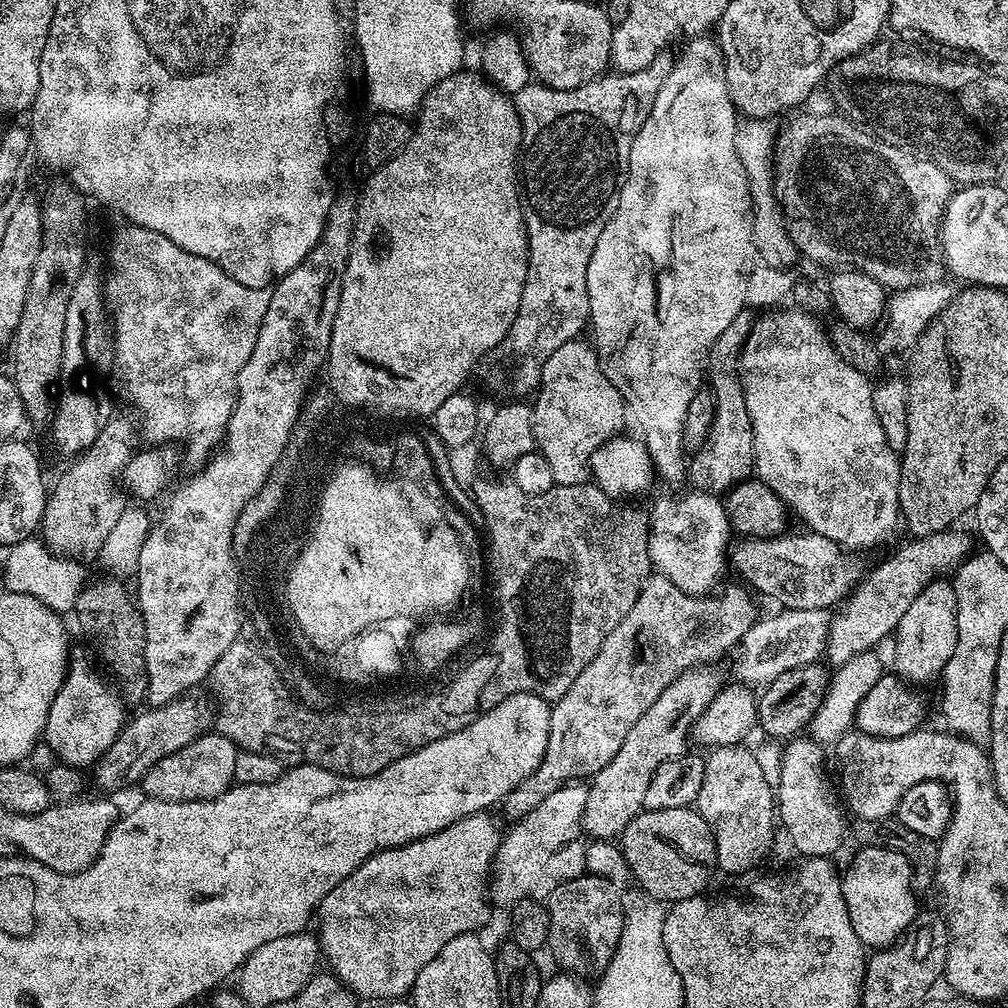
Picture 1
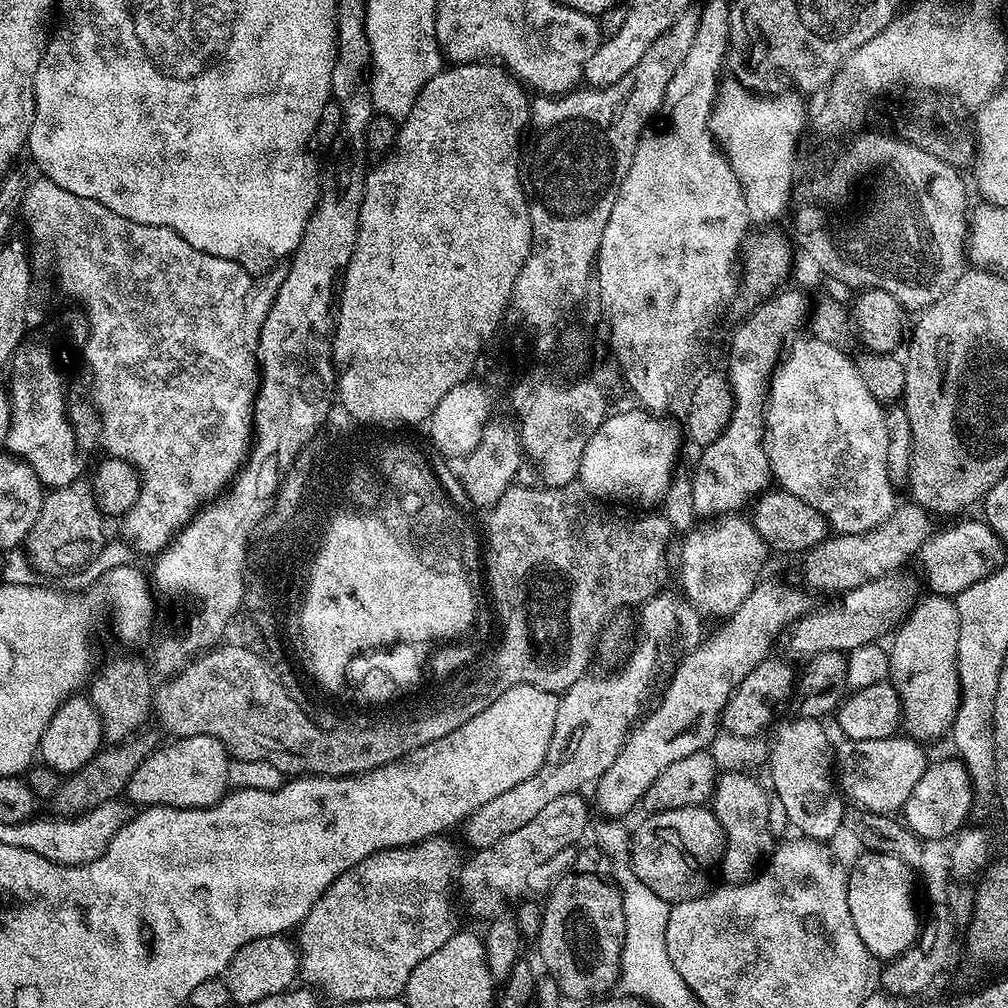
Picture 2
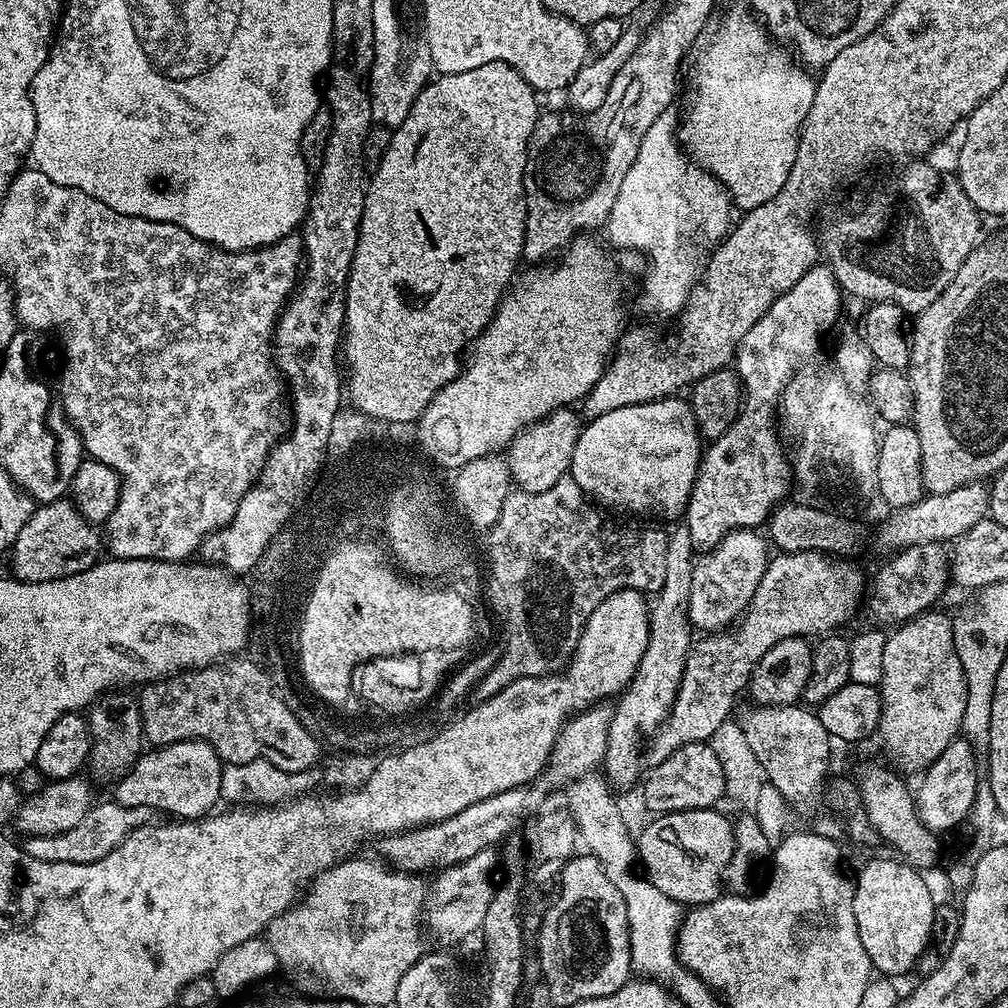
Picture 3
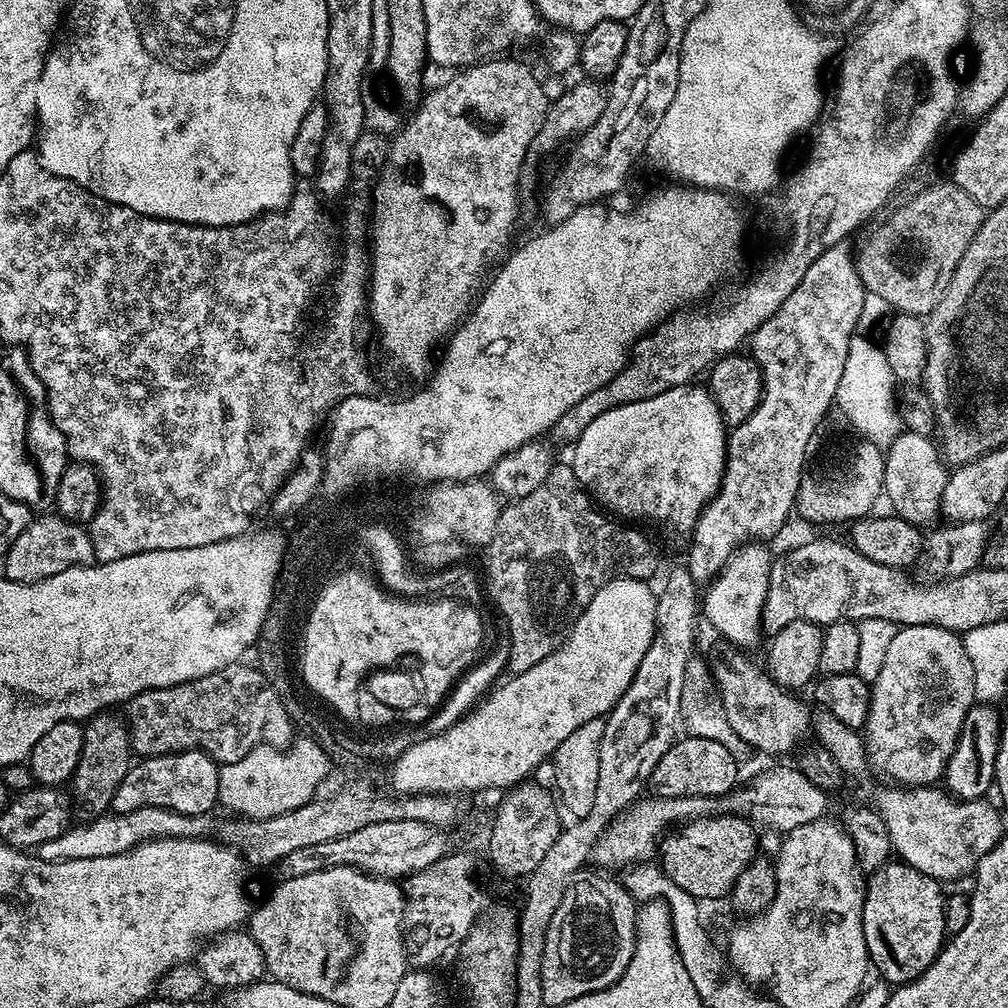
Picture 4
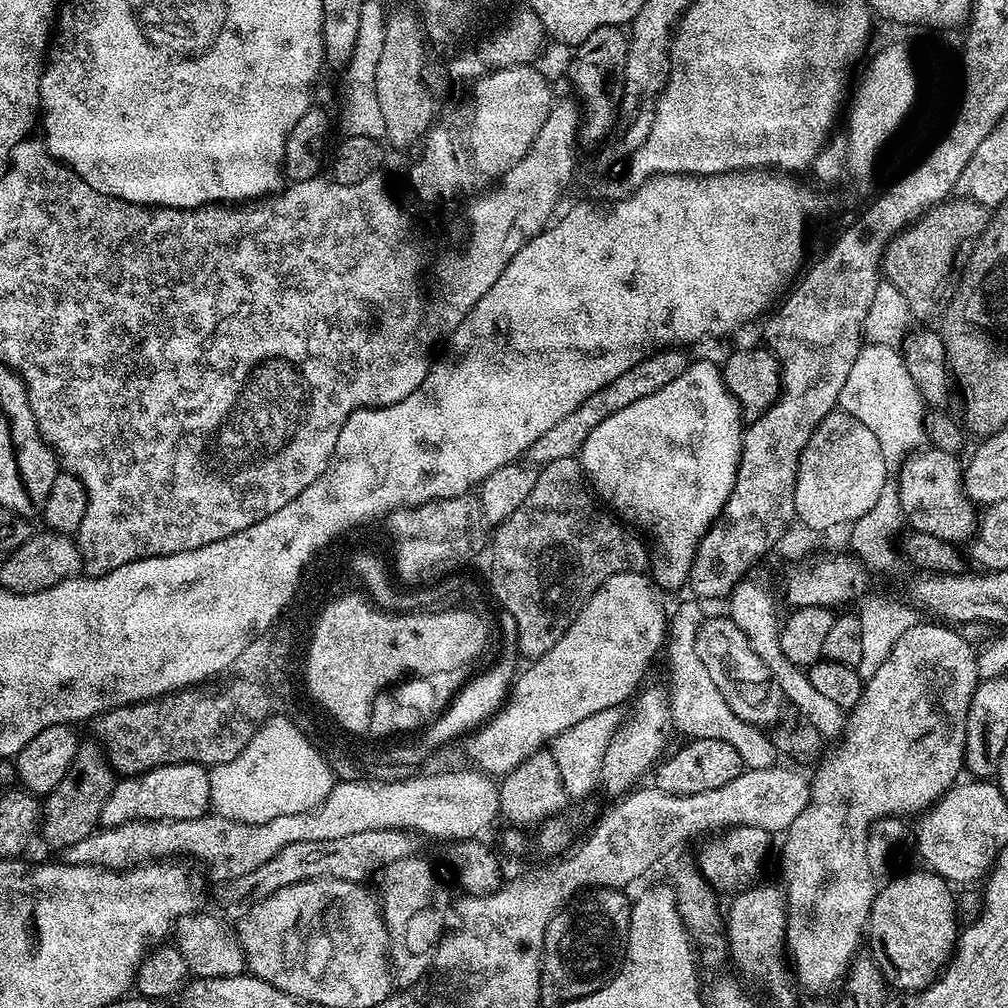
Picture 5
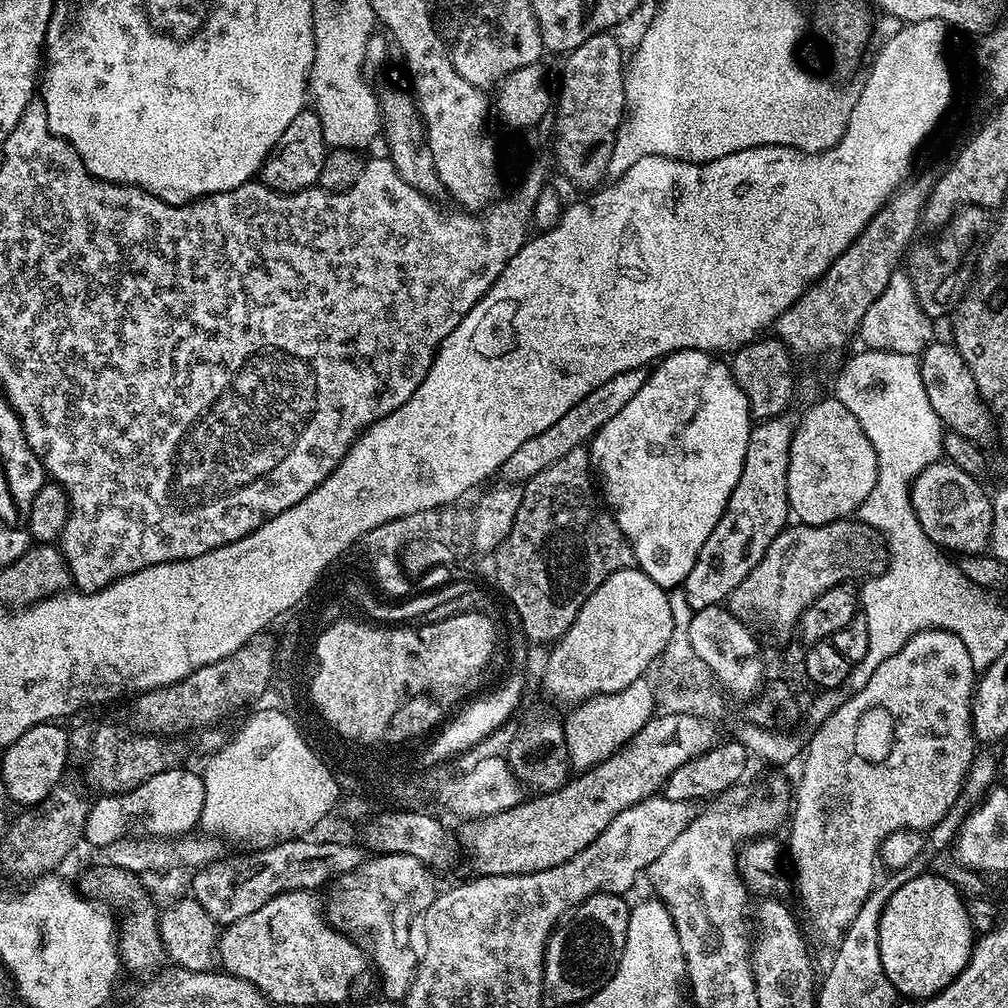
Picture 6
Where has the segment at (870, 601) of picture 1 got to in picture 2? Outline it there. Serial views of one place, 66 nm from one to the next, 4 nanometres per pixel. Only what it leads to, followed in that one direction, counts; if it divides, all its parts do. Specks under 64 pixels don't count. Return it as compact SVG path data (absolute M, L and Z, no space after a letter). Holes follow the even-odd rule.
M976 518L935 531L920 548L918 561L922 564L929 591L952 598L995 571L1005 561L1003 547L1000 536L994 534L982 518Z

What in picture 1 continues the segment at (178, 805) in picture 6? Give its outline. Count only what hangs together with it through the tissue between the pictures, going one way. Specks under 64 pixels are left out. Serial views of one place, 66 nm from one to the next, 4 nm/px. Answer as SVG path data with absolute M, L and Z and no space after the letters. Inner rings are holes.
M205 734L190 746L162 758L149 770L142 781L143 795L166 802L190 802L191 800L213 800L221 796L234 784L234 758L238 745L230 738L219 734Z

